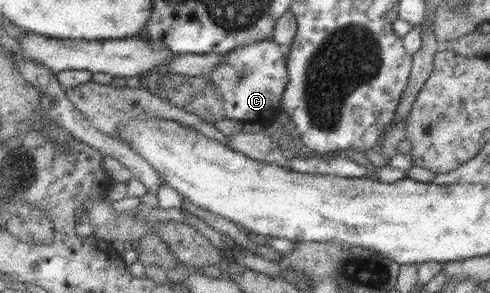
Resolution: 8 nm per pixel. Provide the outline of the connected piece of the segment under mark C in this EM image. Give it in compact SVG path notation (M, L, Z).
M260 40L227 53L223 62L204 78L213 83L224 100L226 118L266 126L281 110L282 96L289 80L286 62L286 53L276 42Z

